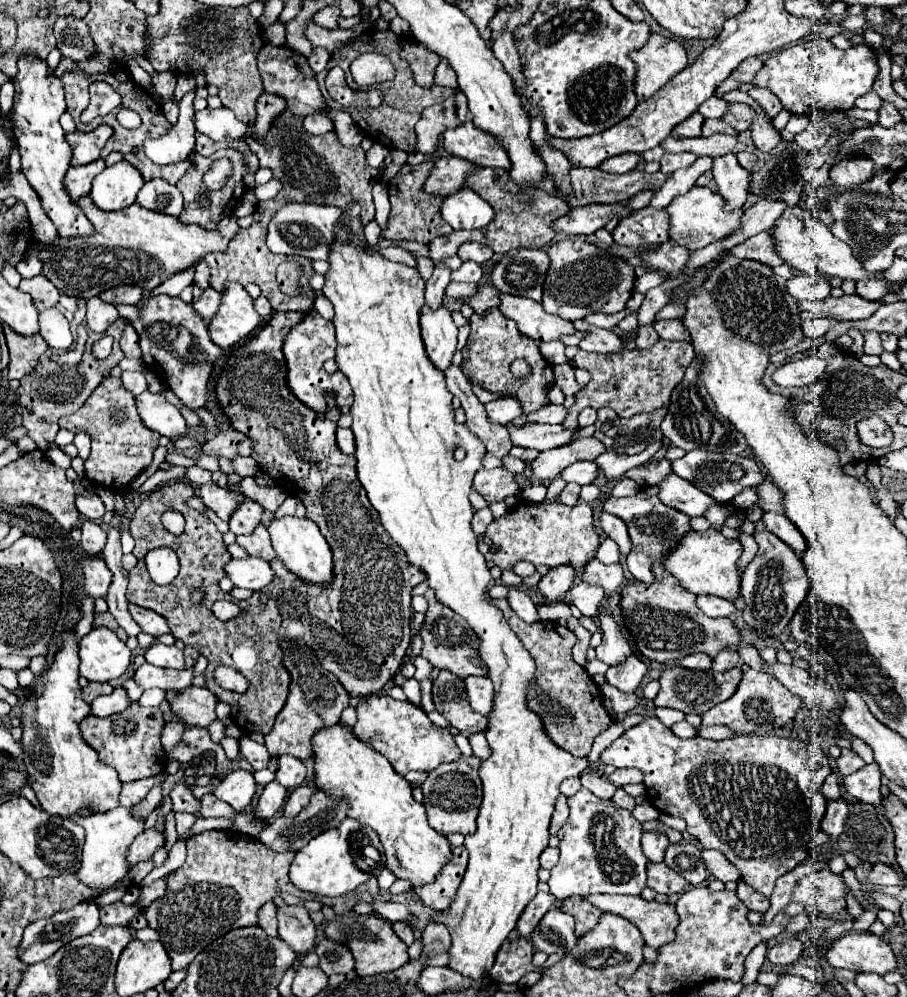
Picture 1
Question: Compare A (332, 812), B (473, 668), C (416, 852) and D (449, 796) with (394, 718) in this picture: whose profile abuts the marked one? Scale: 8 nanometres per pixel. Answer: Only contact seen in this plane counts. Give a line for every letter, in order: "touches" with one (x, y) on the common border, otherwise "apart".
A: apart
B: apart
C: touches (377, 752)
D: touches (444, 762)

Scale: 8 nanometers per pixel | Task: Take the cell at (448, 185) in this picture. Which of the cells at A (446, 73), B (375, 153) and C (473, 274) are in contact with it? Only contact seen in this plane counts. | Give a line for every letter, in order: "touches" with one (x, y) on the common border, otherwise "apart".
A: apart
B: apart
C: apart

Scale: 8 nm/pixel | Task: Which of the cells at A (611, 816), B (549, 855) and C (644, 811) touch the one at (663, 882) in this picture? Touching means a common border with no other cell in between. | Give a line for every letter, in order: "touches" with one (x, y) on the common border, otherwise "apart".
A: touches (646, 873)
B: apart
C: apart

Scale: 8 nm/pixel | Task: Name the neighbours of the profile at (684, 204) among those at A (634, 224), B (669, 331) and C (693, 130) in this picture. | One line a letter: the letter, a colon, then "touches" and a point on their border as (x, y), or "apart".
A: touches (668, 223)
B: apart
C: apart

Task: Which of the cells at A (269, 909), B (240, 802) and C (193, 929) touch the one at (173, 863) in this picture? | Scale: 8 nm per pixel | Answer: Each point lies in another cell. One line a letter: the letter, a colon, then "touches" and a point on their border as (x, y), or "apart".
A: apart
B: apart
C: touches (183, 861)

